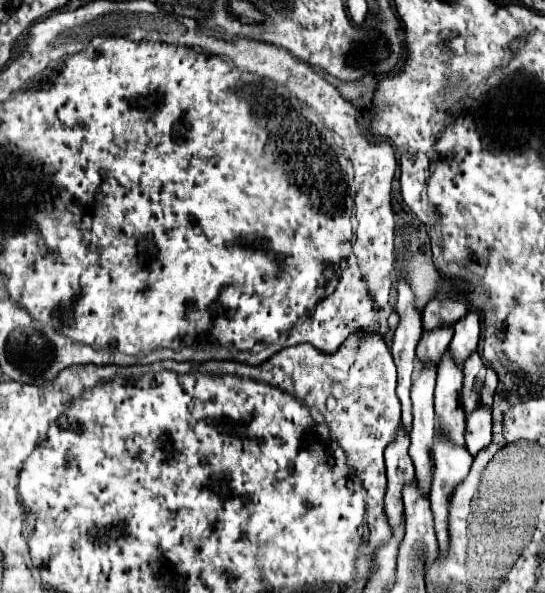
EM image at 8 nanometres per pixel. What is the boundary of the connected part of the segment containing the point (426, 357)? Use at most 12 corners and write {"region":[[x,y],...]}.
{"region":[[452,327],[422,333],[420,363],[438,365],[450,345]]}

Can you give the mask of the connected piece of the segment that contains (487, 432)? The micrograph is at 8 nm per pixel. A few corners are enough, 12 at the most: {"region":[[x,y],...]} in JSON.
{"region":[[490,409],[466,417],[466,445],[476,457],[492,441]]}

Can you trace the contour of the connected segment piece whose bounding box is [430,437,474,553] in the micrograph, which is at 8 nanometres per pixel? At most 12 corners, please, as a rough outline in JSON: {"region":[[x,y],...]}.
{"region":[[436,437],[430,503],[440,553],[448,551],[448,497],[474,457]]}

